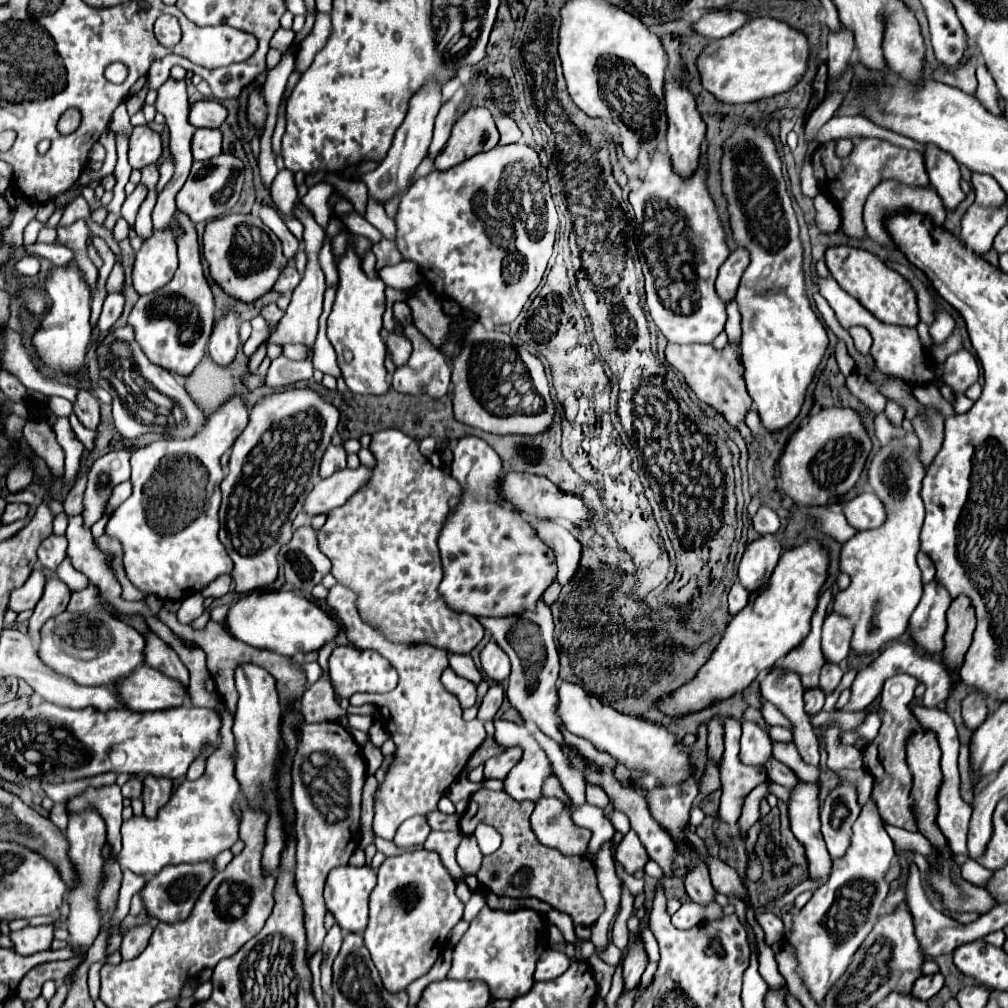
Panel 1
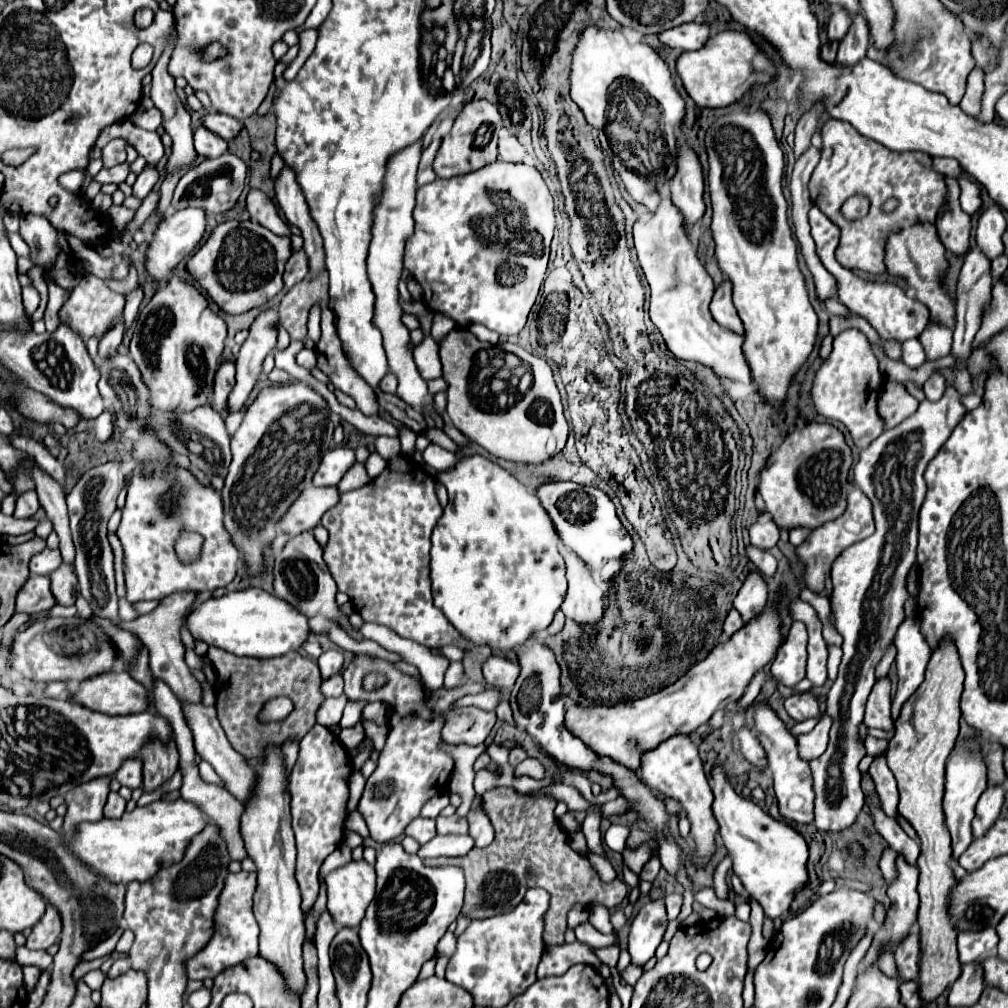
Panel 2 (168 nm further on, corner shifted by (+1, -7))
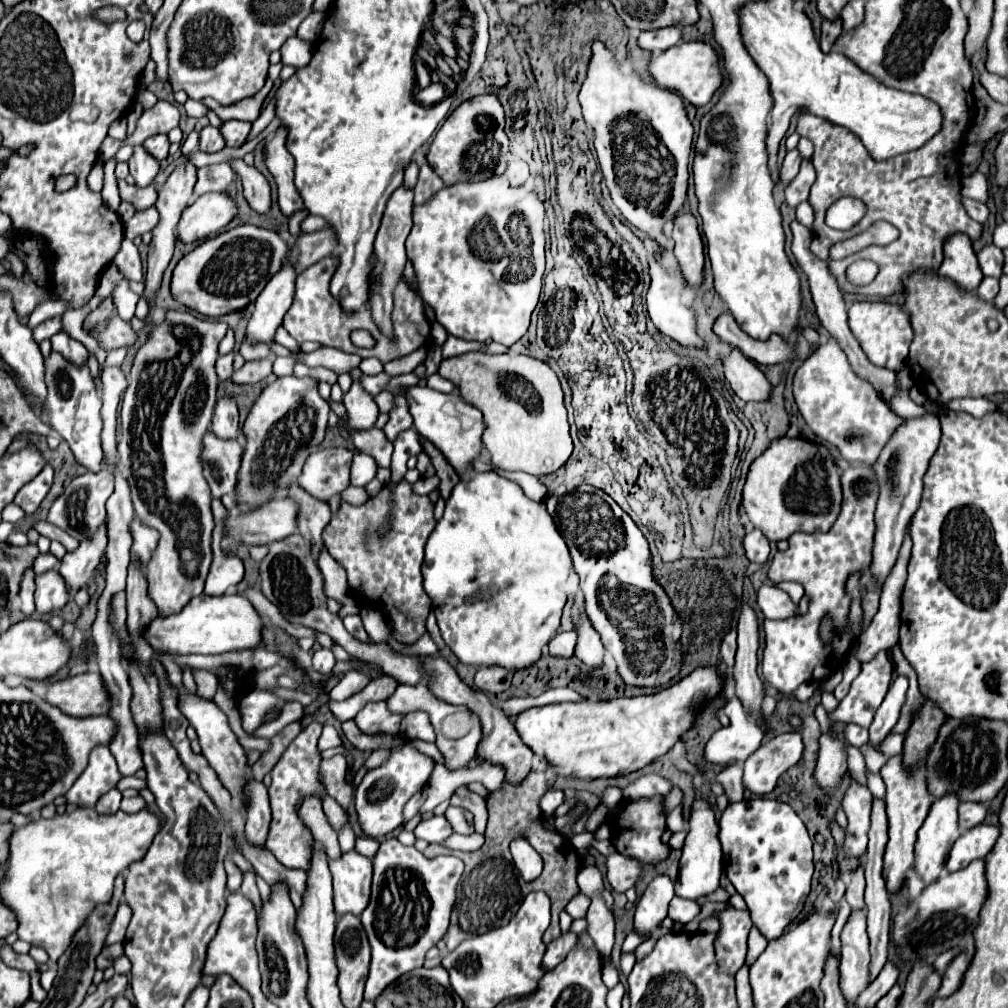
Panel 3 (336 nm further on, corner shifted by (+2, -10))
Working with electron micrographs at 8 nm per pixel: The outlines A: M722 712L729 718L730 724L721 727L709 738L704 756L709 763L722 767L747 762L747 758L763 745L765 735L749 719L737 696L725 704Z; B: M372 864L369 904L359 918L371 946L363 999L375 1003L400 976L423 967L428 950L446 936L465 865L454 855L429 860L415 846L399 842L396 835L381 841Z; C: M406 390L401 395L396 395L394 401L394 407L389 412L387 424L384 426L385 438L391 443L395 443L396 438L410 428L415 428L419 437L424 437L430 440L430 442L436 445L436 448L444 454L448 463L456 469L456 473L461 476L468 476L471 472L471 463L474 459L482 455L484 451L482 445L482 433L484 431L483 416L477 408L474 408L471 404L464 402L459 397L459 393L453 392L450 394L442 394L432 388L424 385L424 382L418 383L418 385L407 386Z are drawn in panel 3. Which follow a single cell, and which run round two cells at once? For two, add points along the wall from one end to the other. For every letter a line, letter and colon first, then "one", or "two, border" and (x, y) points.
A: one
B: one
C: two, border (400, 396), (404, 398), (407, 404), (407, 410), (411, 416), (413, 426)

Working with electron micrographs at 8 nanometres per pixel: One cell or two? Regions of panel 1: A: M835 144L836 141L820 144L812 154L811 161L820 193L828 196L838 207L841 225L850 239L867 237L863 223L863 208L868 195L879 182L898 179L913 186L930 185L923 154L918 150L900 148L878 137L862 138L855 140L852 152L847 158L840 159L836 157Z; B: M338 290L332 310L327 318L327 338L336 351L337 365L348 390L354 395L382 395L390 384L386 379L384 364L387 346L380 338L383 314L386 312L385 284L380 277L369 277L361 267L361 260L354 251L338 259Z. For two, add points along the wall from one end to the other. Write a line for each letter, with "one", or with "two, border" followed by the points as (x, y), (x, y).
A: one
B: one

